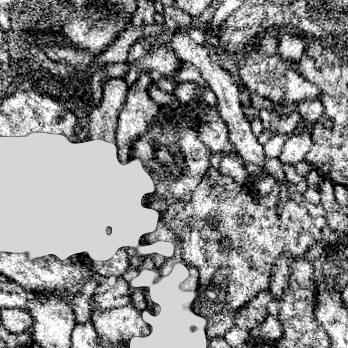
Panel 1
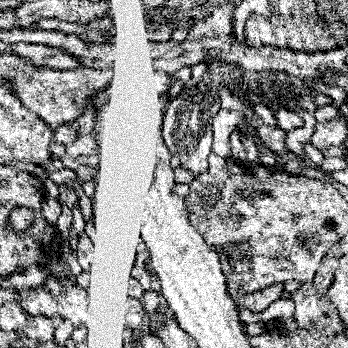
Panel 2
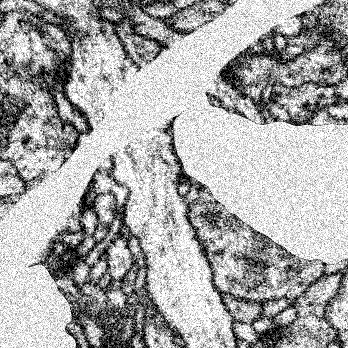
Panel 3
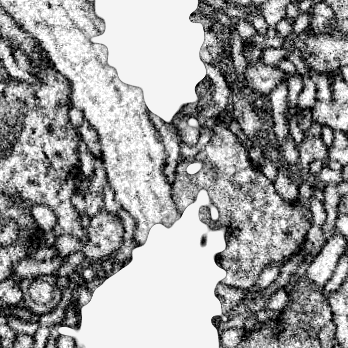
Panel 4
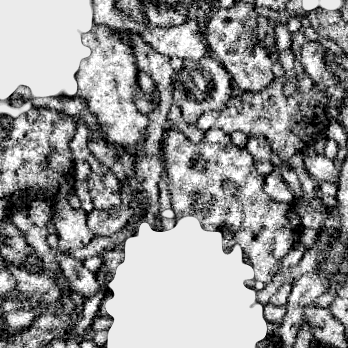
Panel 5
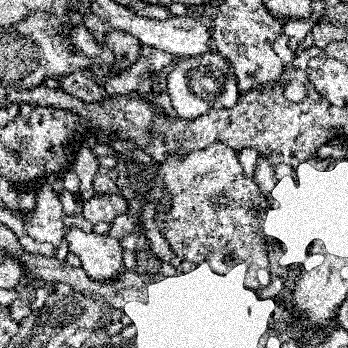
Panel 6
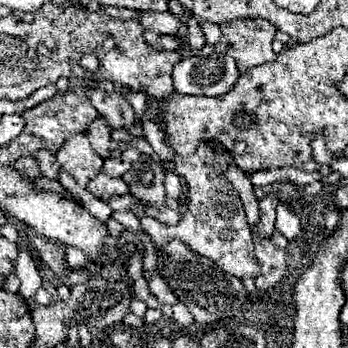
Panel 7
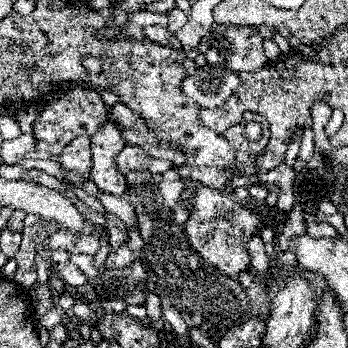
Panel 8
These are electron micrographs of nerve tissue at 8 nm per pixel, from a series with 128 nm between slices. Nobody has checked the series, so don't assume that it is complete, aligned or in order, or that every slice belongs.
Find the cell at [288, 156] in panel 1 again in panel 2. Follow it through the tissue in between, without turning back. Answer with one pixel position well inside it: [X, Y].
[330, 134]

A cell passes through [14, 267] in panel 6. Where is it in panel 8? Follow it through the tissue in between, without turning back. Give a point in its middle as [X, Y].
[11, 240]

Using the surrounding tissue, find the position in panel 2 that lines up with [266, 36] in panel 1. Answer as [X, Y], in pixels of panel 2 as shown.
[277, 36]

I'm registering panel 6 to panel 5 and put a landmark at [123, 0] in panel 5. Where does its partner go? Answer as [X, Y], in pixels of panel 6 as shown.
[118, 3]

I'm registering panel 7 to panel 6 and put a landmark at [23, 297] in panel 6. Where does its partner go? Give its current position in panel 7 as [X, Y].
[28, 296]

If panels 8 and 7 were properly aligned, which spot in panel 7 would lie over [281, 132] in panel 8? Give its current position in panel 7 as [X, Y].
[278, 127]

